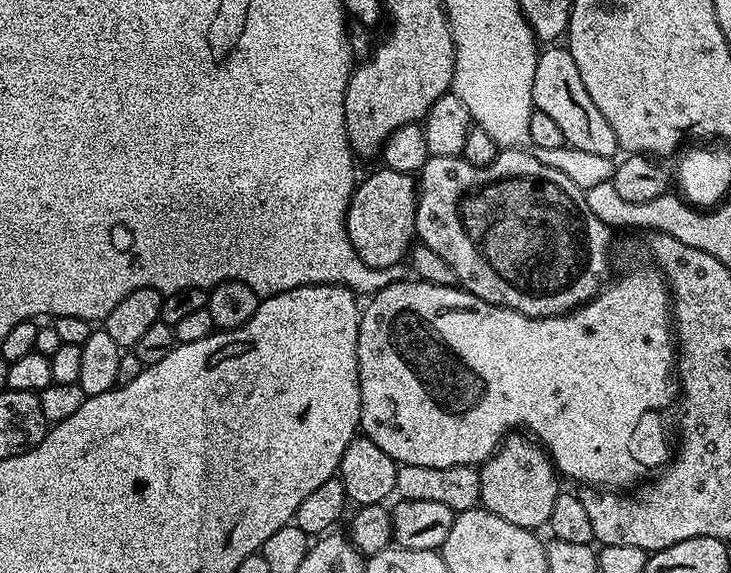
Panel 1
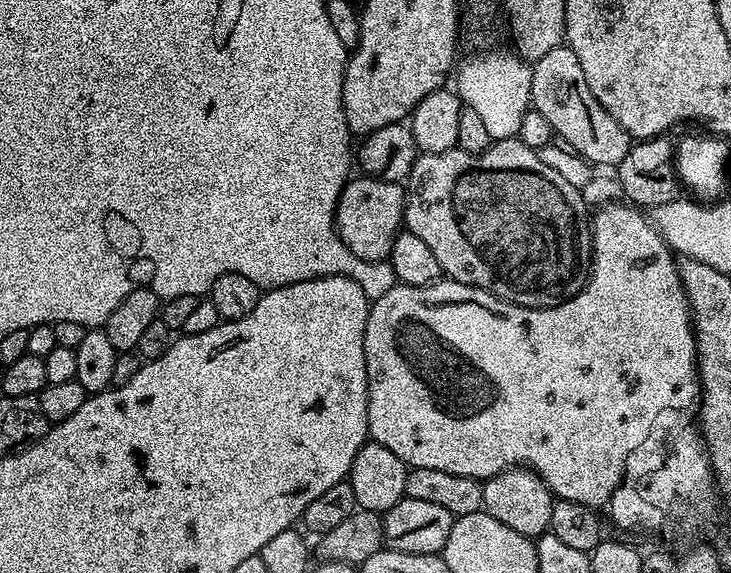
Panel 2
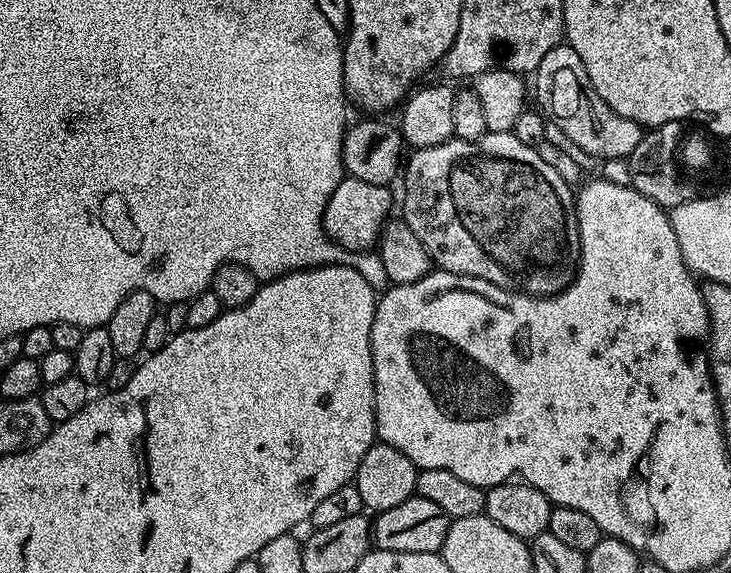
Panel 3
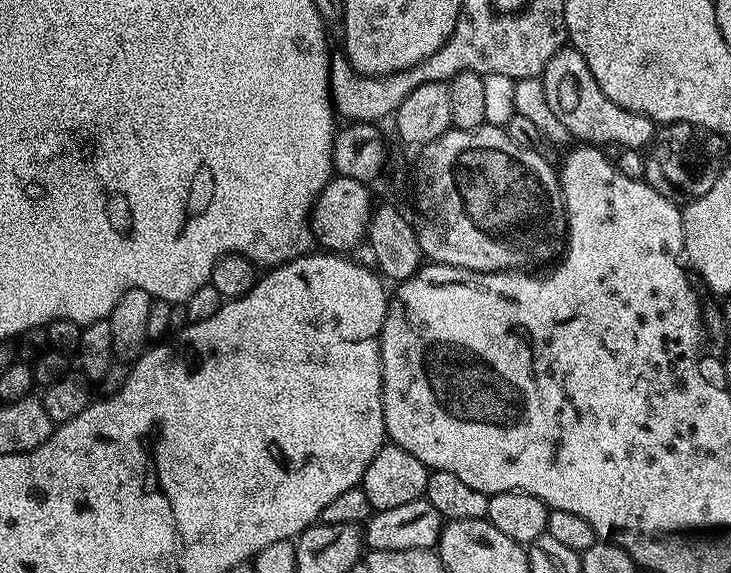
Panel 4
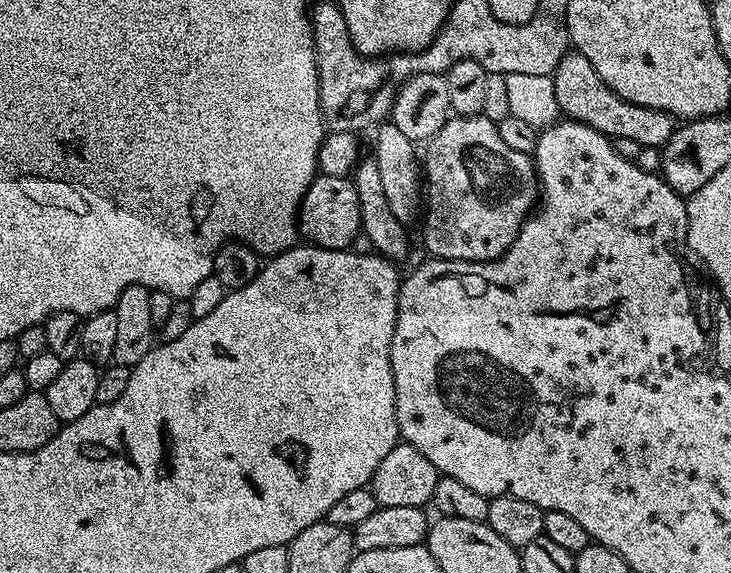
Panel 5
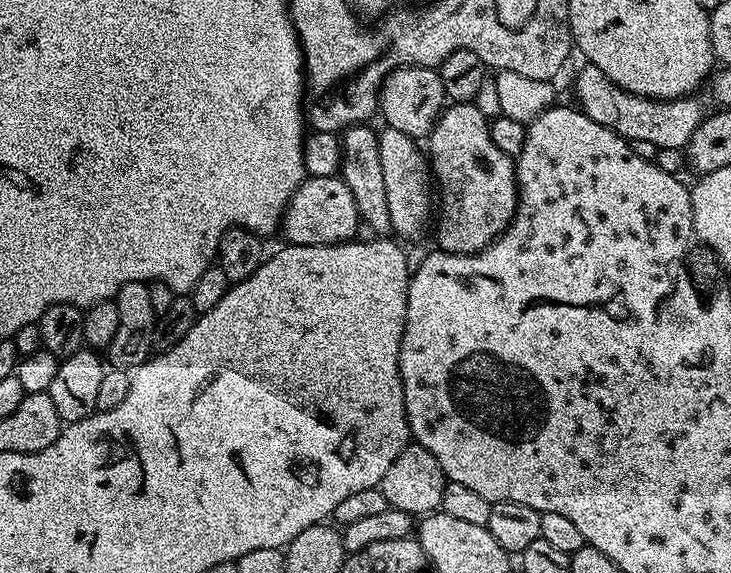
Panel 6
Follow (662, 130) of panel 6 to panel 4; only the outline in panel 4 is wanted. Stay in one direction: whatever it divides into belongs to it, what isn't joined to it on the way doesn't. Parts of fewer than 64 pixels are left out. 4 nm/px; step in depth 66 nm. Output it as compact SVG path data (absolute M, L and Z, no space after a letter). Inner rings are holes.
M565 46L546 62L546 70L542 77L546 90L546 102L550 102L550 110L562 126L566 126L569 137L576 136L584 146L609 146L617 144L620 148L647 149L658 135L658 125L655 120L643 114L634 114L618 102L610 102L606 94L602 94L602 86L594 82L594 74L590 74L590 66L586 66L586 58L578 54L578 50Z

